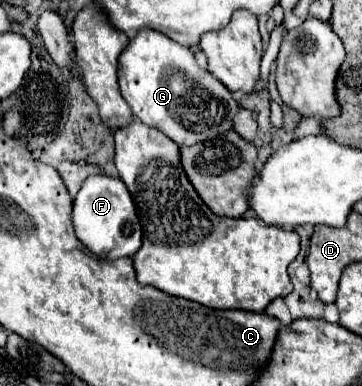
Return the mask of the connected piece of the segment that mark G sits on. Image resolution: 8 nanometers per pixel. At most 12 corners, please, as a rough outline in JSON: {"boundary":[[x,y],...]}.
{"boundary":[[142,29],[118,79],[134,117],[178,147],[240,111],[188,47]]}

